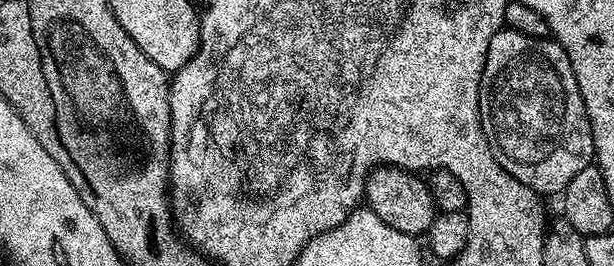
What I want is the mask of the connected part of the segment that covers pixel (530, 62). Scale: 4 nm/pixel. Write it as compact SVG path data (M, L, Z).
M509 30L498 32L488 46L478 109L482 129L496 162L533 192L562 193L568 182L594 160L592 126L588 122L584 98L580 98L580 86L576 86L576 74L572 74L572 62L568 62L568 54L553 38L541 40Z

